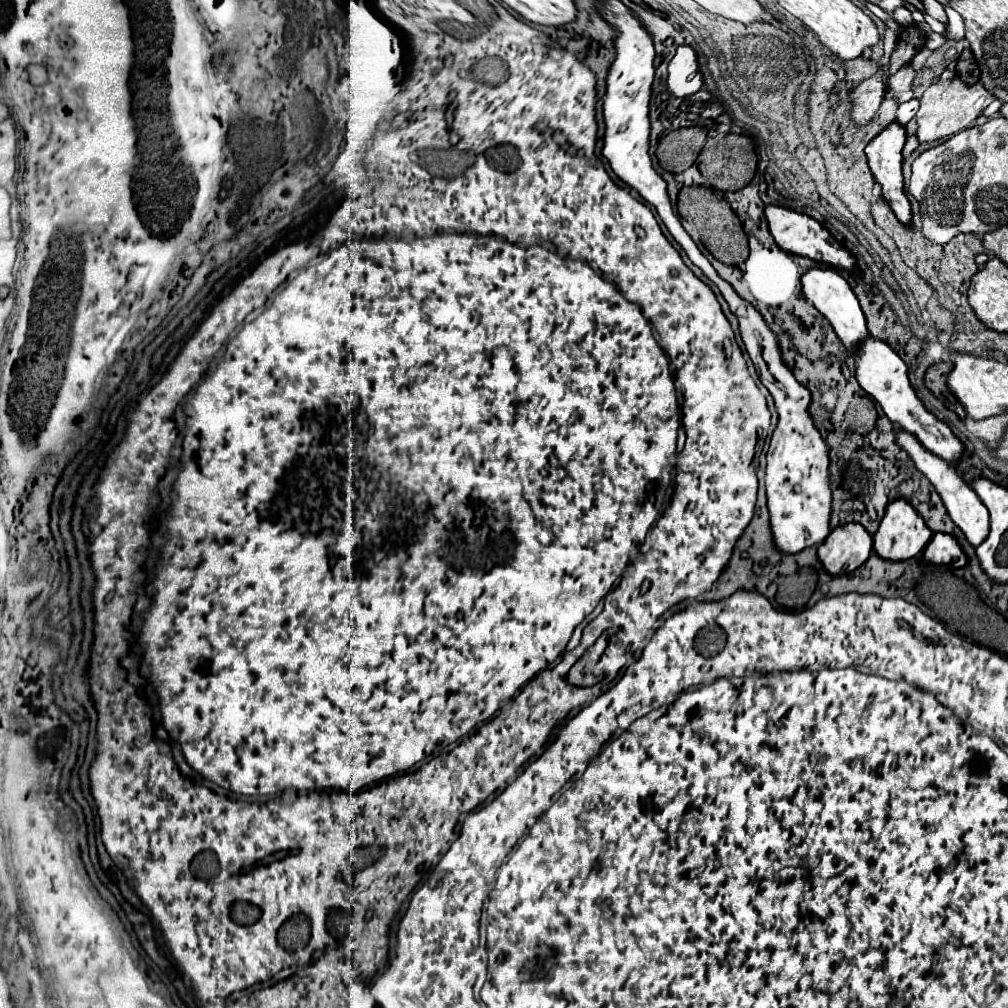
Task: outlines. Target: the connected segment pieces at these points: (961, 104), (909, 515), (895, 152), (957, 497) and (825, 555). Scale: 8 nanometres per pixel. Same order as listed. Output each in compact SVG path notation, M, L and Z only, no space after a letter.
M952 78L952 80L942 80L932 84L920 98L922 106L920 112L916 114L918 120L918 140L920 142L934 142L934 140L944 140L950 138L952 134L968 128L980 114L982 110L992 104L996 98L990 90L984 88L982 82L976 84L966 84L962 78Z
M906 498L888 504L886 514L874 534L874 552L888 560L908 560L924 550L932 530Z
M890 122L876 138L870 140L866 146L868 166L882 186L884 200L892 206L894 214L900 222L910 222L910 202L904 194L904 180L902 180L902 148L906 142L906 128L904 124Z
M894 426L894 438L896 438L896 444L898 444L902 450L908 452L908 456L910 456L912 462L914 462L914 466L932 482L932 486L934 486L936 492L940 494L940 498L942 498L942 502L944 502L950 518L954 520L954 524L962 528L962 532L966 534L966 538L968 538L968 542L970 542L972 546L978 546L978 544L988 536L990 526L988 526L988 510L986 510L986 506L980 502L980 498L978 498L978 494L972 490L972 486L956 472L956 468L954 468L952 464L944 462L942 458L938 458L938 456L932 454L930 450L924 450L924 446L920 444L920 440L918 440L914 434L902 430L900 426Z
M858 522L836 526L818 546L818 558L830 574L856 570L872 554L872 536Z

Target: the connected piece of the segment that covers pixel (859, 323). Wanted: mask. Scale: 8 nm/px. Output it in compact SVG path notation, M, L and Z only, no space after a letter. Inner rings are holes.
M812 268L802 276L802 288L804 288L804 296L832 324L832 328L838 334L838 338L842 340L842 344L850 352L856 352L860 348L860 344L870 336L870 332L866 328L866 320L864 320L864 314L860 310L858 298L854 296L848 282L838 274L838 270L834 270L834 268Z

